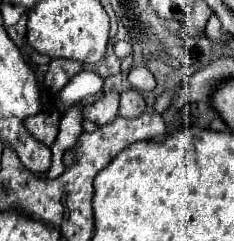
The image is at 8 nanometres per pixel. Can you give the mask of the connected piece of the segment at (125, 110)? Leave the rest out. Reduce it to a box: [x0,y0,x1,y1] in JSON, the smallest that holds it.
[120,89,146,119]

